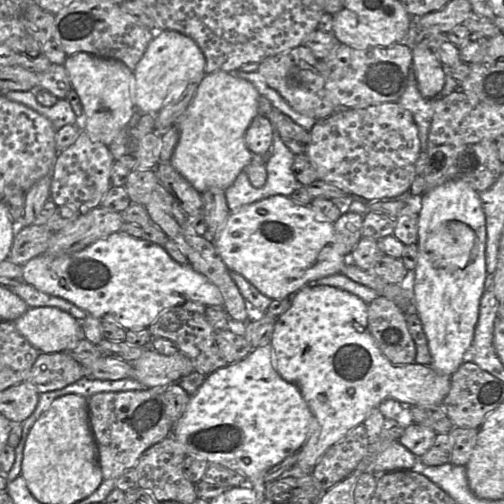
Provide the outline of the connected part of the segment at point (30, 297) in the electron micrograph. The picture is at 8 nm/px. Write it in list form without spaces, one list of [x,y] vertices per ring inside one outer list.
[[[21,283],[19,285],[7,288],[20,297],[29,308],[55,307],[70,314],[75,319],[77,319],[79,323],[87,316],[87,313],[84,310],[72,304],[71,302],[60,297],[43,293],[26,283]]]

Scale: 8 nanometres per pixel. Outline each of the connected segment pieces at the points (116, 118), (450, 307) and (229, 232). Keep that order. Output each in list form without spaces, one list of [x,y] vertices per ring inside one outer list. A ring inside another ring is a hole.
[[[86,52],[68,56],[63,63],[69,79],[81,100],[83,116],[81,130],[92,140],[109,146],[118,133],[128,126],[134,113],[134,75],[125,63]]]
[[[452,180],[421,195],[418,213],[418,260],[414,269],[414,303],[426,335],[431,367],[451,376],[467,359],[479,320],[480,302],[485,291],[486,218],[479,193],[468,183]]]
[[[275,195],[231,212],[214,245],[229,270],[241,274],[265,296],[283,299],[311,281],[340,273],[347,255],[337,241],[333,224],[317,220],[311,205],[299,205],[290,197]]]

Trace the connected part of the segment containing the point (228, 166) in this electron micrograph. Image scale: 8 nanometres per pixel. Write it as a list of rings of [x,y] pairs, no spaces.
[[[225,71],[206,73],[186,110],[177,119],[179,141],[170,163],[199,192],[218,187],[226,190],[237,176],[251,163],[253,154],[245,142],[245,133],[252,120],[259,115],[260,94],[248,80]]]

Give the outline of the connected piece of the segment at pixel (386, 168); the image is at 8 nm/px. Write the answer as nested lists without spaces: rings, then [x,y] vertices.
[[[397,101],[374,104],[366,108],[339,108],[326,118],[319,119],[309,131],[309,136],[306,155],[316,170],[318,180],[368,200],[397,198],[408,192],[420,154],[420,141],[411,112]]]

